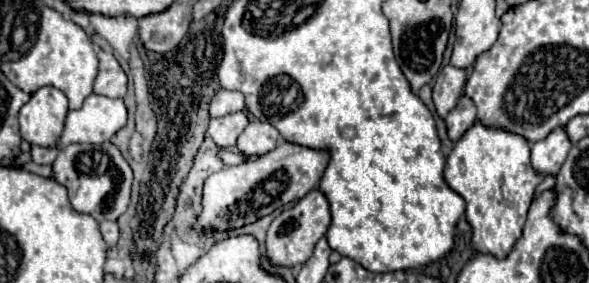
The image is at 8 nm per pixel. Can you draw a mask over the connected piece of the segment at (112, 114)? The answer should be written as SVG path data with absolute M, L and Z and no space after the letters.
M92 93L82 109L70 111L66 117L66 127L62 131L60 143L104 143L120 131L128 121L128 109L124 99L110 99Z

